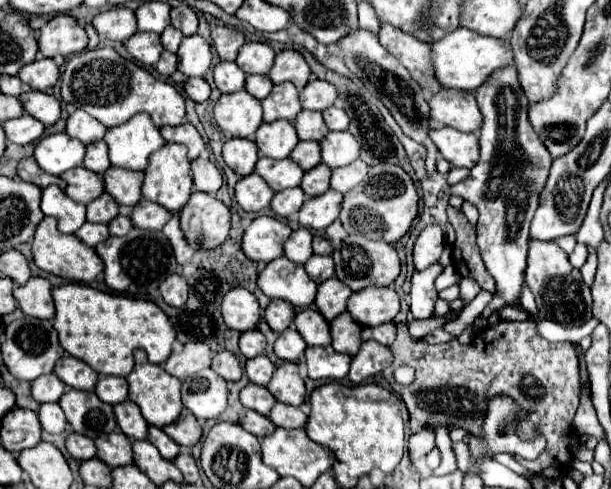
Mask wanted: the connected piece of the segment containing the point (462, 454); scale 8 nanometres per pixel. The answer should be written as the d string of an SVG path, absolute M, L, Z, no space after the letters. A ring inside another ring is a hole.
M460 441L460 443L454 443L454 451L456 451L456 461L458 461L458 467L462 469L462 471L466 471L468 469L468 459L470 459L470 455L468 455L468 445L464 443L464 441Z

